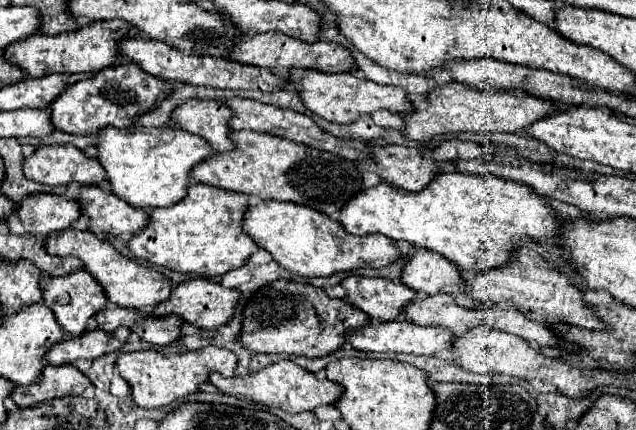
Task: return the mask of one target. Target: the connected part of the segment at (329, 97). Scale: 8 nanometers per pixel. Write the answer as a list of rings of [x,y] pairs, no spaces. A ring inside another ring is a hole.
[[[292,69],[290,81],[300,83],[302,91],[300,97],[304,105],[324,117],[326,121],[334,121],[338,125],[348,125],[354,123],[362,115],[370,115],[378,109],[386,109],[392,113],[408,113],[412,107],[410,95],[394,85],[378,85],[374,81],[362,81],[354,77],[352,73],[324,73],[314,69]]]

